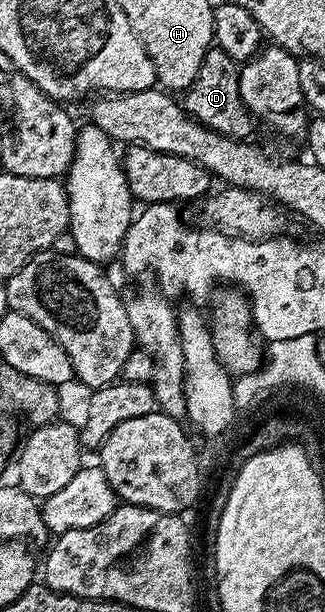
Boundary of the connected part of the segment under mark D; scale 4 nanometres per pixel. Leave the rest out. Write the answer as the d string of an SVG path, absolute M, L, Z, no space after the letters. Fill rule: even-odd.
M216 45L211 47L204 61L200 63L200 73L196 73L192 85L184 92L184 106L193 119L197 119L208 129L229 139L246 141L253 136L250 134L256 125L240 97L239 70L239 64L232 57L228 57L228 53L224 53Z

